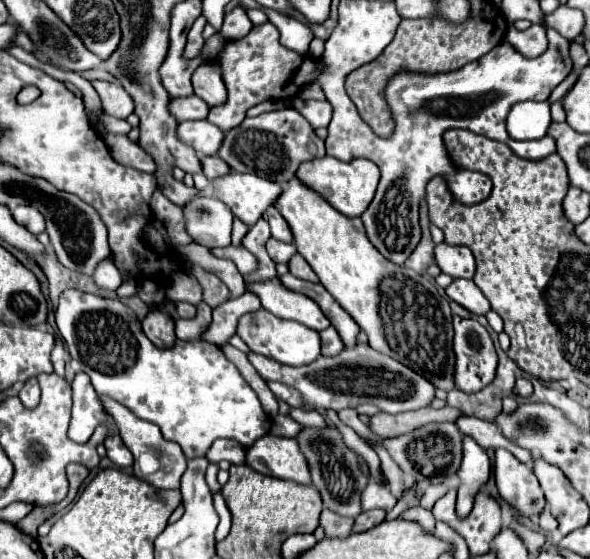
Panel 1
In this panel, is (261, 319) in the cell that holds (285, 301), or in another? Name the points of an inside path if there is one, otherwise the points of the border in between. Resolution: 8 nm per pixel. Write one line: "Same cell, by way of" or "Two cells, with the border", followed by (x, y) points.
Two cells, with the border (261, 307), (278, 318), (299, 322), (320, 333)

